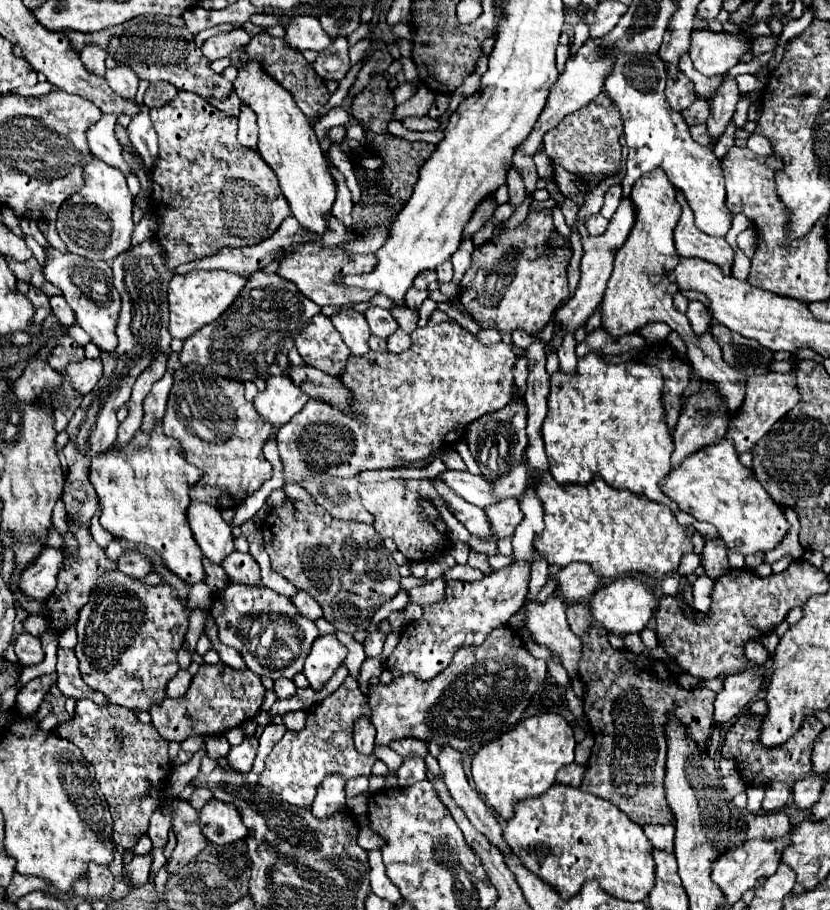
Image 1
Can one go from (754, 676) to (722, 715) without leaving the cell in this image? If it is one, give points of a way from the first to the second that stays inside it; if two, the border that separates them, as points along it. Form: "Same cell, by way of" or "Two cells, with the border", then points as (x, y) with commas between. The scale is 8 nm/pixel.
Same cell, by way of (736, 687)

